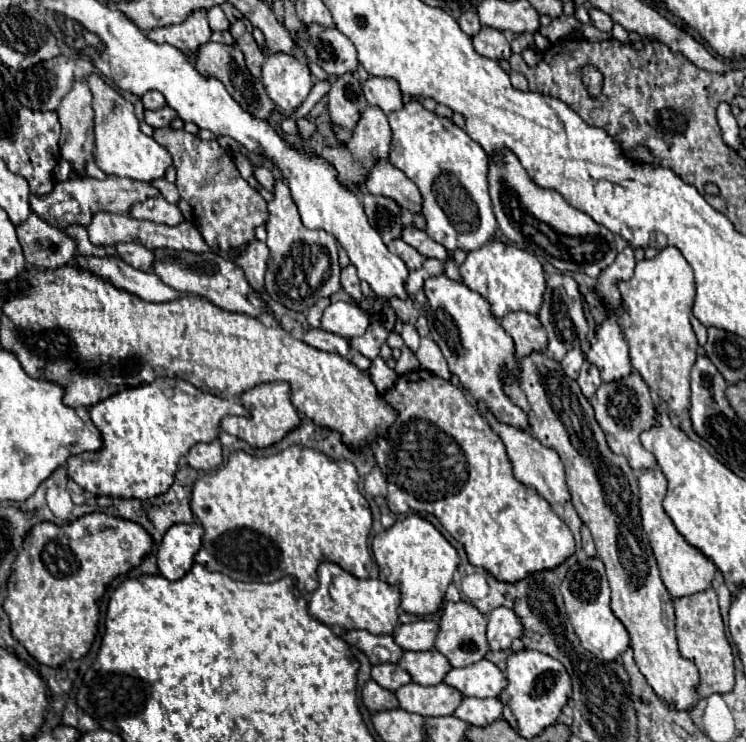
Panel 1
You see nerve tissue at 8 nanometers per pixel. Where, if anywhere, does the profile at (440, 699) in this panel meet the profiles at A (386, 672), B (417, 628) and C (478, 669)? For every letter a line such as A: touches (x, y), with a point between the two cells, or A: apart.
A: touches (403, 685)
B: apart
C: touches (455, 688)

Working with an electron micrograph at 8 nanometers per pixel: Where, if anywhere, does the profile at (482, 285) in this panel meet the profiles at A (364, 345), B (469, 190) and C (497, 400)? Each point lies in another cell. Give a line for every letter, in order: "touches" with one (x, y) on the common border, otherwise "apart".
A: apart
B: touches (481, 246)
C: touches (482, 296)

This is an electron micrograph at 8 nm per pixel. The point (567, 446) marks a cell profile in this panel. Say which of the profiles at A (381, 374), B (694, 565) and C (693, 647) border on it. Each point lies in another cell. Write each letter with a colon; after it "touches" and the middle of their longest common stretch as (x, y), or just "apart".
A: apart
B: touches (648, 540)
C: touches (681, 652)

